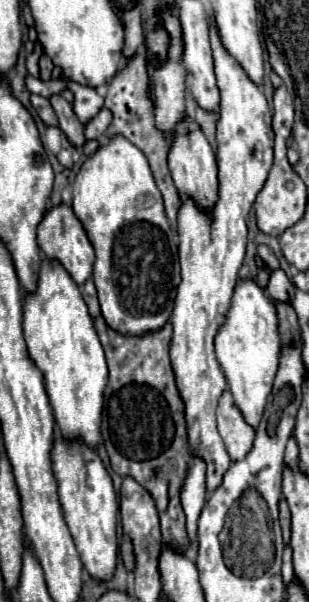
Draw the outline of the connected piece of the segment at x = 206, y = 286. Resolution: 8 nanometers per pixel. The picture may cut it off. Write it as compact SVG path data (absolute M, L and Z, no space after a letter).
M211 27L211 47L217 85L221 91L217 123L219 201L215 209L207 213L201 211L191 199L183 199L177 229L181 285L177 289L175 307L171 315L171 369L175 373L177 389L185 403L185 423L191 451L207 465L207 493L213 493L221 485L223 475L231 465L231 459L215 425L217 399L227 389L227 381L215 357L213 339L225 323L231 297L237 285L237 273L243 263L247 245L247 213L273 165L271 109L263 91L225 51L215 27Z

